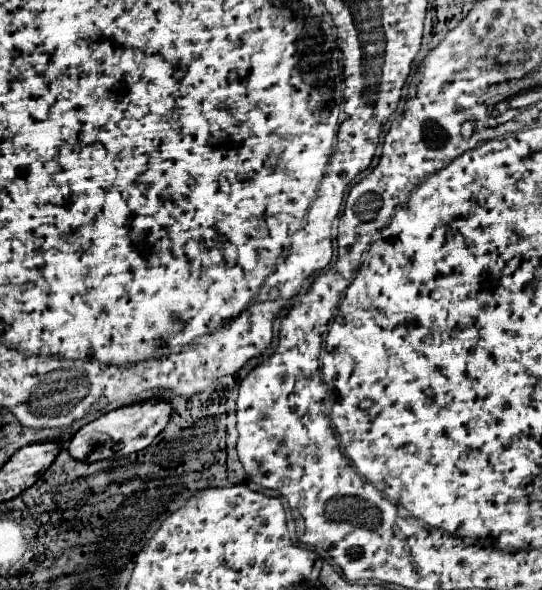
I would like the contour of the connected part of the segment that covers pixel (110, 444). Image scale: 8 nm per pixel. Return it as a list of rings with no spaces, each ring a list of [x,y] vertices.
[[[148,400],[148,402],[112,410],[108,414],[102,414],[98,420],[82,426],[70,438],[68,454],[78,462],[96,462],[96,460],[104,460],[104,458],[128,456],[132,452],[144,450],[146,446],[152,444],[152,440],[158,436],[158,432],[164,430],[170,414],[172,414],[172,408],[160,400]]]

